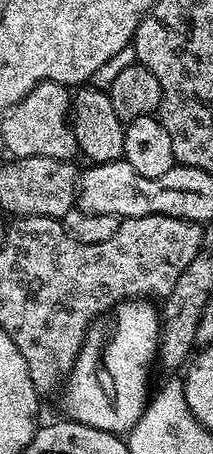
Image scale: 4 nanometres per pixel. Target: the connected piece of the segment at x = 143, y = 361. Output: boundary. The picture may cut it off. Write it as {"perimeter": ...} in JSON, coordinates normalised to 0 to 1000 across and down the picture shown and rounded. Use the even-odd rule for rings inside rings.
{"perimeter":[[[596,656],[549,672],[554,716],[535,722],[535,749],[498,758],[479,775],[479,802],[516,826],[535,852],[535,883],[521,890],[460,890],[479,881],[479,855],[460,846],[404,846],[404,817],[460,793],[460,758],[441,744],[385,756],[385,773],[347,800],[347,817],[319,830],[305,914],[366,934],[408,934],[451,947],[540,956],[606,954],[695,888],[685,868],[685,808],[728,800],[742,782],[742,736],[751,729],[751,687],[718,678],[685,656]],[[441,888],[441,890],[423,890]]]}

